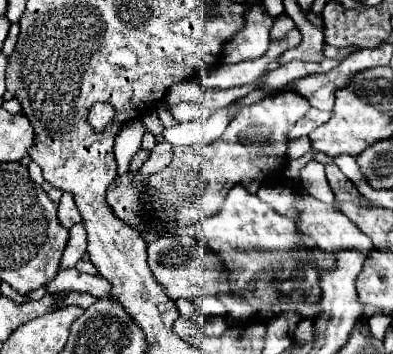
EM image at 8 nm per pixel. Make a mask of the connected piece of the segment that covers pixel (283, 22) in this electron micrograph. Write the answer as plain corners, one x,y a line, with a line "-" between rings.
277,16
275,18
275,24
273,24
273,28
271,28
271,38
279,38
279,40
283,40
285,38
285,34
291,30
291,28
295,28
295,22
289,18
289,16

